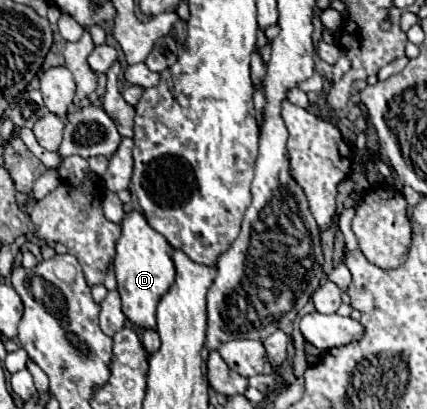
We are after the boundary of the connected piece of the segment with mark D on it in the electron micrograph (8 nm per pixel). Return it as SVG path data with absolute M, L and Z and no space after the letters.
M131 210L123 218L123 234L117 240L117 256L113 260L117 290L123 300L123 314L141 328L155 328L155 312L161 296L175 282L175 266L171 260L173 248L163 234L153 230L145 216L137 210Z

